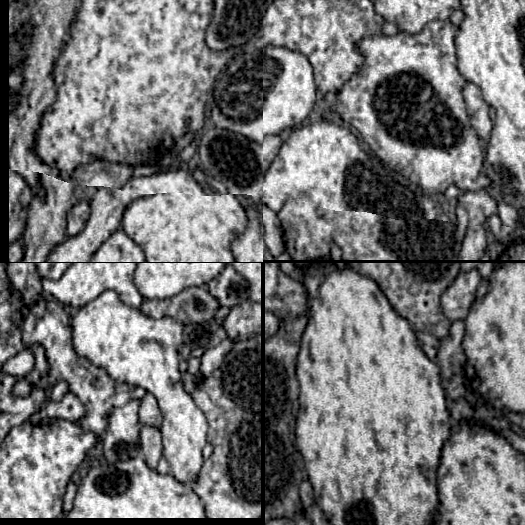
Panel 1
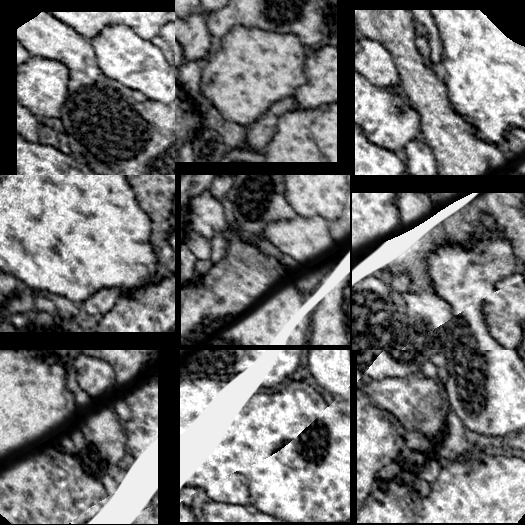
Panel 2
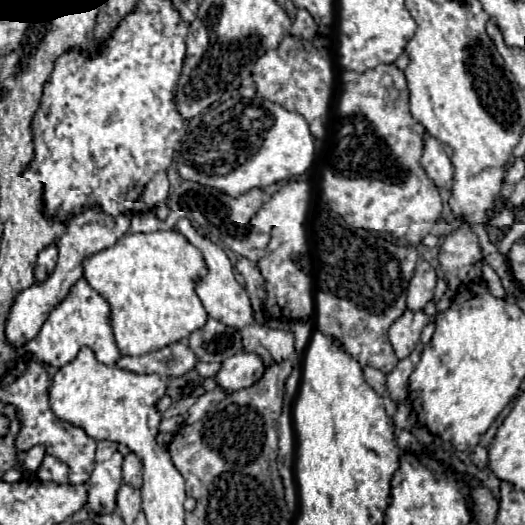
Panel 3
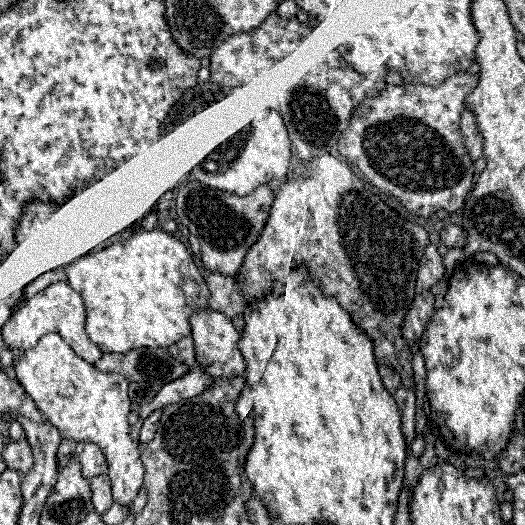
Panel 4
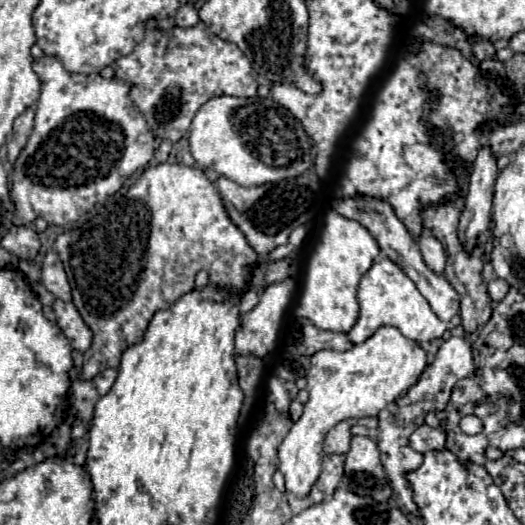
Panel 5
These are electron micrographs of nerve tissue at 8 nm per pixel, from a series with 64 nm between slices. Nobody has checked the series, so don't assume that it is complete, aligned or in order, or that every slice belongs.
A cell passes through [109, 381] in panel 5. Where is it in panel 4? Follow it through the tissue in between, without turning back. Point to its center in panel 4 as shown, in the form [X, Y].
[391, 379]

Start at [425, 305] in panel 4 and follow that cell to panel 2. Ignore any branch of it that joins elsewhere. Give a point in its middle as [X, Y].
[94, 377]

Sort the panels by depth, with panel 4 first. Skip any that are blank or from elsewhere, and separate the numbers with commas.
4, 5, 1, 3, 2

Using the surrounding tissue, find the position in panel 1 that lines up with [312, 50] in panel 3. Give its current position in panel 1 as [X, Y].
[323, 0]

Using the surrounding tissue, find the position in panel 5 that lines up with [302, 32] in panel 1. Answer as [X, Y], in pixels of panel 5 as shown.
[207, 78]

